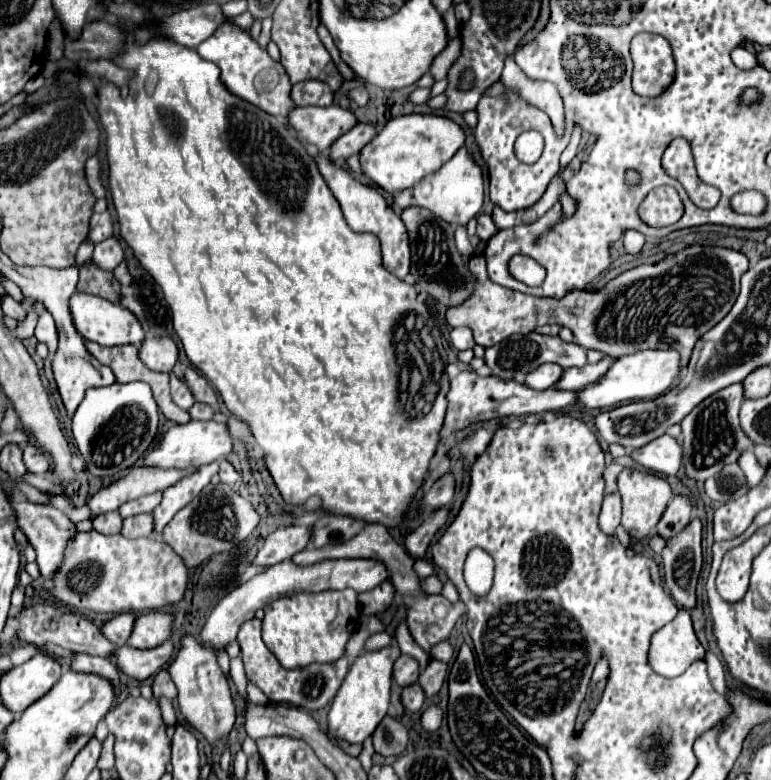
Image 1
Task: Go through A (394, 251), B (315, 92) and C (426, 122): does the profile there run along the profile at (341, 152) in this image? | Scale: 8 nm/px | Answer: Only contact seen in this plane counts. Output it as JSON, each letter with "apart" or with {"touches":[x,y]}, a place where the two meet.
{"A":{"touches":[333,161]},"B":"apart","C":{"touches":[369,141]}}

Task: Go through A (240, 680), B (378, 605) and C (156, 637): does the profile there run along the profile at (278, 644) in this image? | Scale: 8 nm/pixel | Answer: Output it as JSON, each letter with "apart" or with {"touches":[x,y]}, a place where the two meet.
{"A":"apart","B":{"touches":[358,604]},"C":"apart"}

